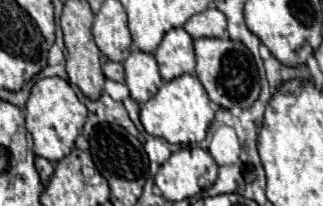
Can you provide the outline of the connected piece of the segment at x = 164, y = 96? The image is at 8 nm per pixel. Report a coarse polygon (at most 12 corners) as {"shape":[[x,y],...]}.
{"shape":[[200,80],[164,82],[142,104],[148,134],[200,144],[214,120]]}

